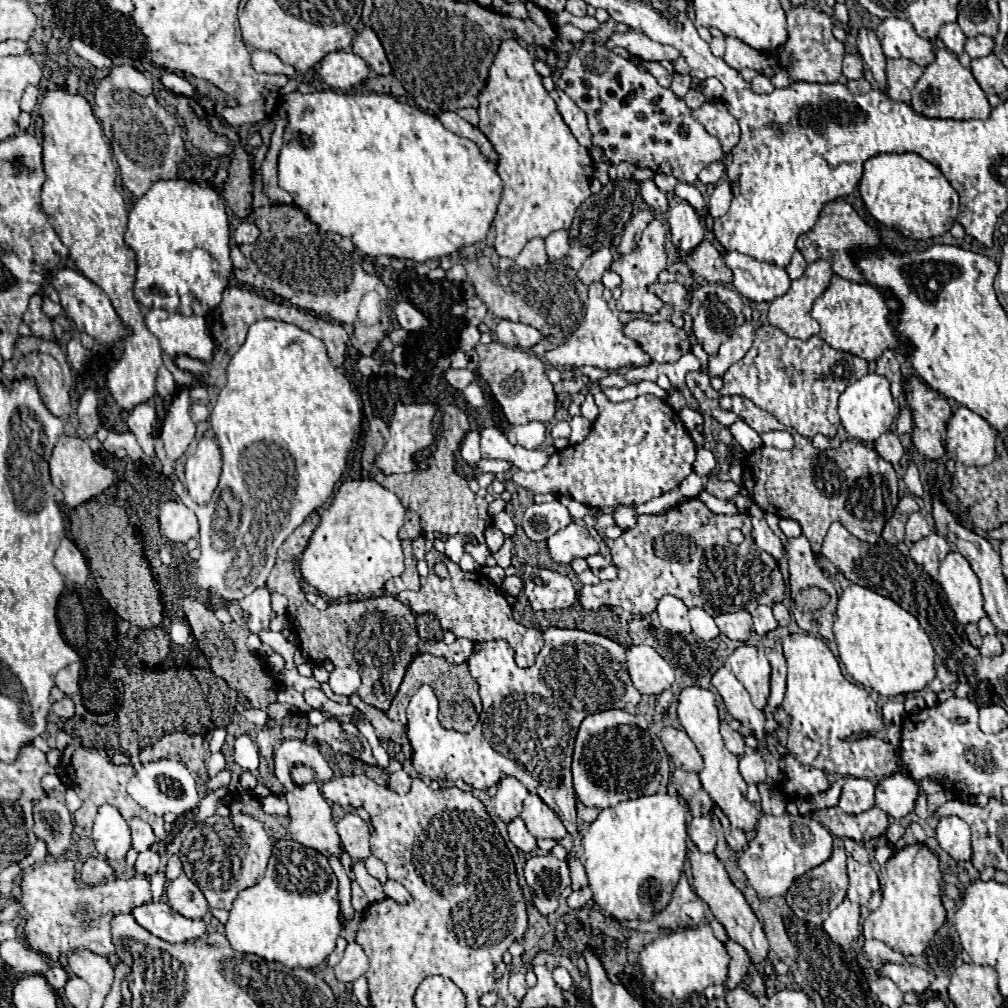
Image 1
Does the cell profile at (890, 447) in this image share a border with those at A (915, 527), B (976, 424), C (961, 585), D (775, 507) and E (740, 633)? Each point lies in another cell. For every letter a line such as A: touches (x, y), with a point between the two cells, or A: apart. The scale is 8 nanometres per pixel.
A: apart
B: apart
C: apart
D: touches (881, 456)
E: apart

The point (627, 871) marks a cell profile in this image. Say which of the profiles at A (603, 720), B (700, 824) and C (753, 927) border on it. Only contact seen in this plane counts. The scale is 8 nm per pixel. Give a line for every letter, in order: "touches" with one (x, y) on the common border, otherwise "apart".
A: touches (631, 798)
B: touches (686, 827)
C: touches (687, 857)

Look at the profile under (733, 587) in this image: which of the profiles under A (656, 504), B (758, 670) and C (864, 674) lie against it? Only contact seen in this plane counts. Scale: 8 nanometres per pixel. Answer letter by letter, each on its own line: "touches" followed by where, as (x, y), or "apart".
A: touches (660, 512)
B: apart
C: apart

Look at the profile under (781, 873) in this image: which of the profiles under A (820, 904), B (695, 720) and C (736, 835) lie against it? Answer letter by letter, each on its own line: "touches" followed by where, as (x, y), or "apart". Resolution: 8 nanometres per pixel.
A: touches (808, 870)
B: touches (757, 823)
C: touches (745, 846)

